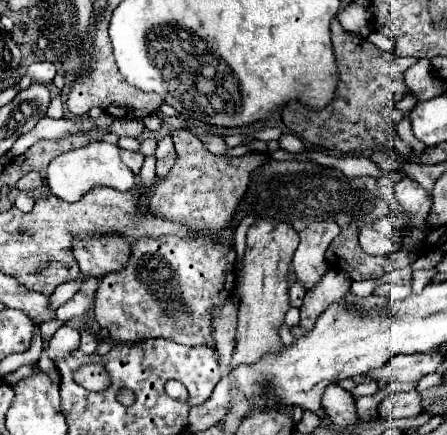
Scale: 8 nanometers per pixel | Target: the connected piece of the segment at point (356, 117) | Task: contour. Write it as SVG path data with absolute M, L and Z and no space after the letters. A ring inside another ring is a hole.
M338 18L332 20L332 46L334 46L334 56L340 70L340 82L338 82L334 102L320 112L308 112L298 104L288 104L282 110L284 124L294 134L308 140L310 144L316 144L340 154L366 154L372 150L386 148L394 156L402 158L390 146L392 130L396 130L396 124L388 116L386 102L396 102L396 98L400 98L406 86L404 72L418 60L412 56L402 58L396 54L382 52L366 38L344 32Z

